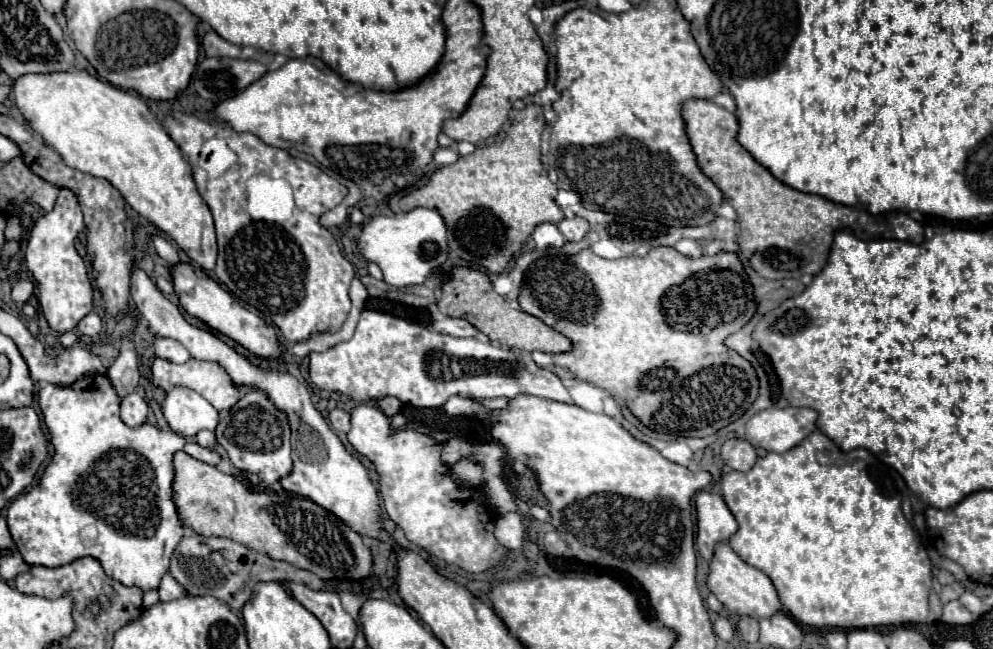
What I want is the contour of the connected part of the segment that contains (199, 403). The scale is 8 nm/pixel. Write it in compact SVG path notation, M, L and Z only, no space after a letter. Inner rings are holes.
M171 387L171 391L165 391L161 411L169 427L187 439L195 437L201 429L215 431L219 421L217 409L189 387Z

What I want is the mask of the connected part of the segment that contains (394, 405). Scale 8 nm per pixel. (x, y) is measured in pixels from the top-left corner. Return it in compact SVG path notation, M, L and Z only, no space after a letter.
M383 397L383 399L373 399L373 401L387 417L393 417L401 409L401 401L395 399L395 397Z

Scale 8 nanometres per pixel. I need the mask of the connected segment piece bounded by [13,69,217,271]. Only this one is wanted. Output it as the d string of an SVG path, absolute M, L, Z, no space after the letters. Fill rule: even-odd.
M83 69L53 71L47 75L21 75L13 83L13 95L17 109L27 119L31 129L39 133L41 139L61 155L67 167L107 179L113 187L121 191L125 201L139 215L143 215L149 223L153 223L167 237L171 237L191 257L193 263L197 263L205 271L211 271L215 267L217 241L211 211L197 191L189 163L183 159L179 147L167 135L165 127L151 113L141 95L123 91L107 81L89 75Z

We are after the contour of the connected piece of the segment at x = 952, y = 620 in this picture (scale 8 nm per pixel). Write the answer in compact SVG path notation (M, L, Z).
M951 601L943 607L943 621L949 625L967 625L973 621L973 615L959 601Z

